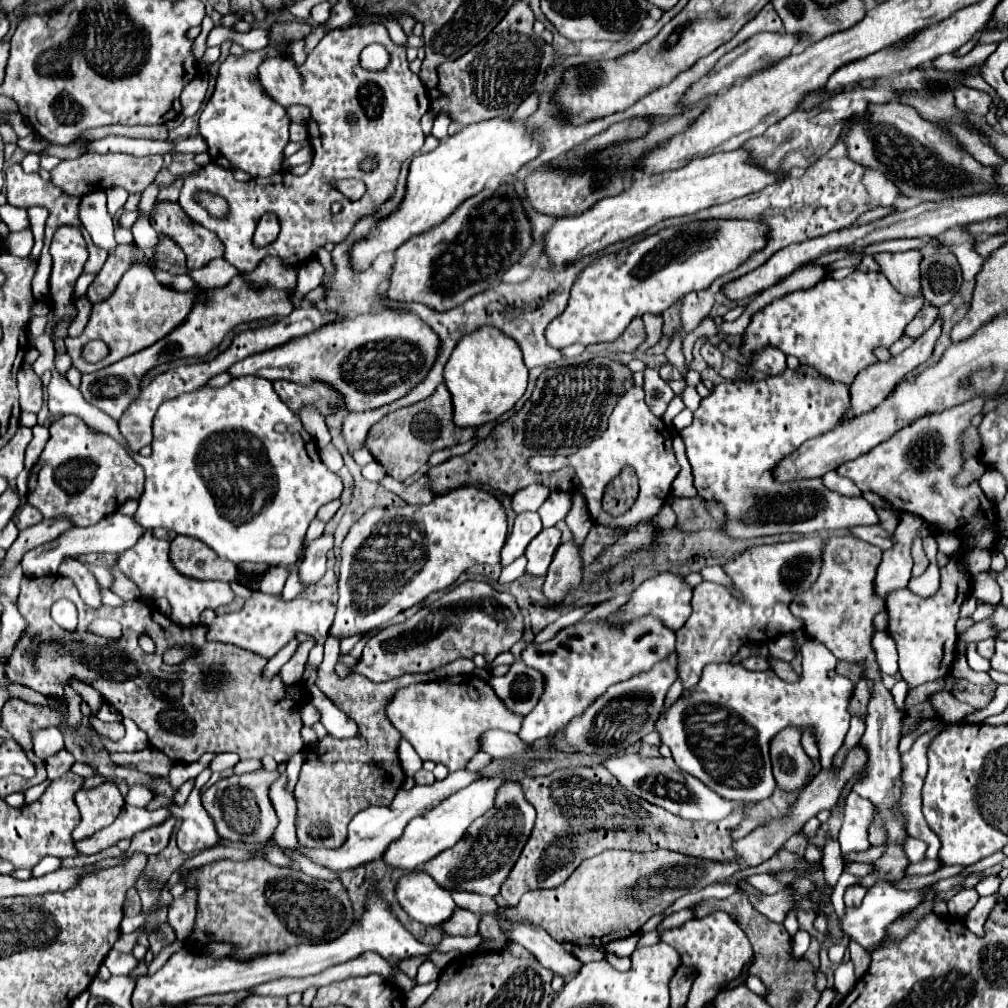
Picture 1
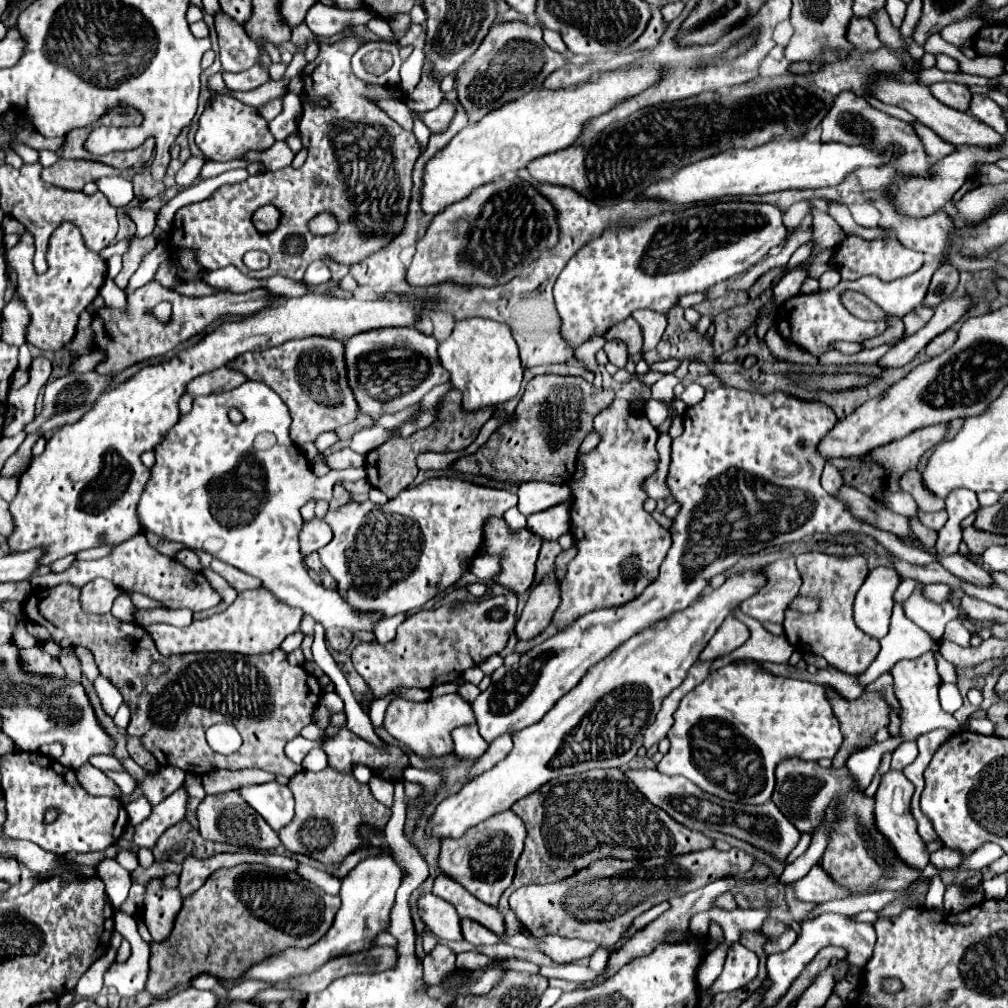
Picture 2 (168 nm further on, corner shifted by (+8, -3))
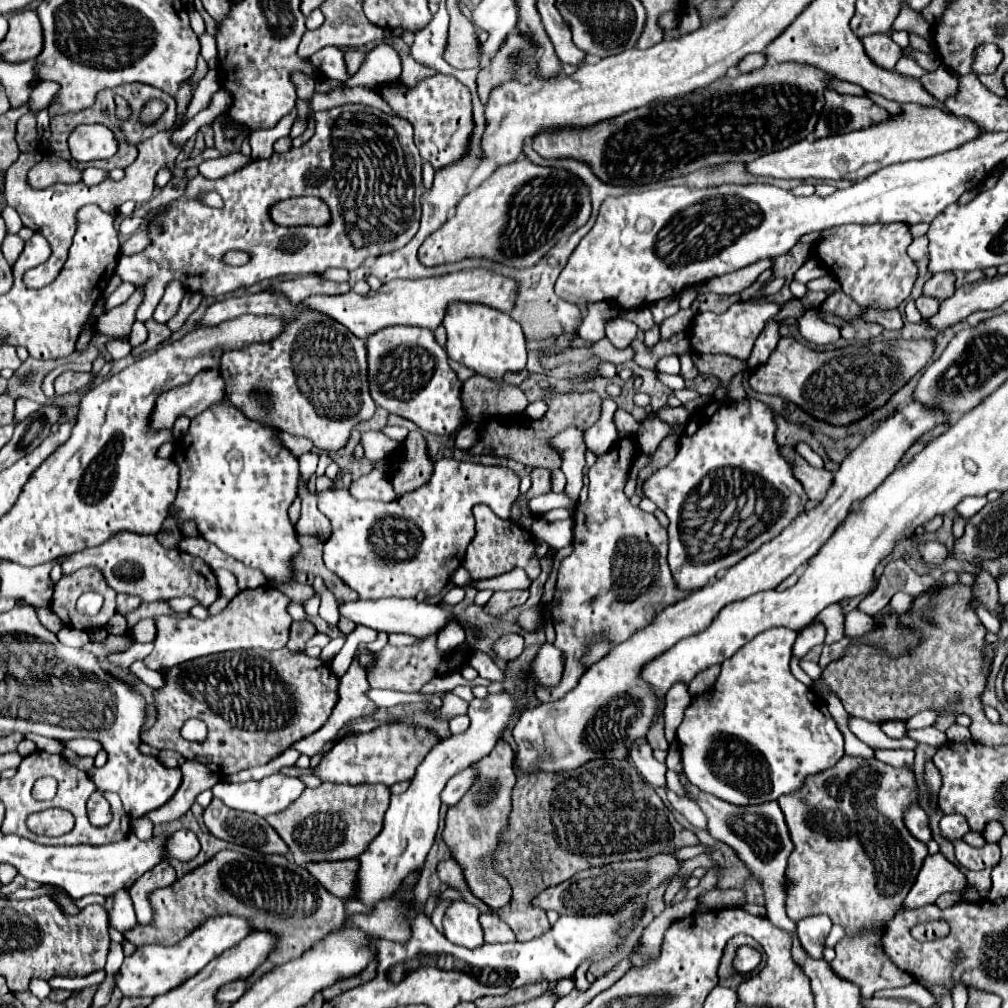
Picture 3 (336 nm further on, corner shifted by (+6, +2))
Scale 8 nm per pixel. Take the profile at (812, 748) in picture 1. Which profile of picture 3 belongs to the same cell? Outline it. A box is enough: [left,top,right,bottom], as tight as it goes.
[848,716,918,750]

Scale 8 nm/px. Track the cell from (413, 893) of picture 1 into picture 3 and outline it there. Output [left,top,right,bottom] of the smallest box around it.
[444,900,484,948]

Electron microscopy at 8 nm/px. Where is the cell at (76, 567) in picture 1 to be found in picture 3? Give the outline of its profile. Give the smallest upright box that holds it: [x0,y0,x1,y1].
[116,594,142,616]

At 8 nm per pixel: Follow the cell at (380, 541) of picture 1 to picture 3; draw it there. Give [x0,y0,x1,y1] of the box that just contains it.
[316,458,520,600]

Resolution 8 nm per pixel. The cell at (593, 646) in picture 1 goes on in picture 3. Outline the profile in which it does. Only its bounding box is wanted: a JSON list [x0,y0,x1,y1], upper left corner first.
[442,768,476,806]

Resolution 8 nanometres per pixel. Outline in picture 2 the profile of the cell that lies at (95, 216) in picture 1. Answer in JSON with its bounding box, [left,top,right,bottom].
[100,277,127,309]

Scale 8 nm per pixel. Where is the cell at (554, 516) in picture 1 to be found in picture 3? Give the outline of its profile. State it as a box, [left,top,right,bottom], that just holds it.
[532,518,572,550]

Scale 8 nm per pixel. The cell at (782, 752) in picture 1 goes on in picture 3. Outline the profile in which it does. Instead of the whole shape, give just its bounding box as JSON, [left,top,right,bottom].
[778,756,920,998]

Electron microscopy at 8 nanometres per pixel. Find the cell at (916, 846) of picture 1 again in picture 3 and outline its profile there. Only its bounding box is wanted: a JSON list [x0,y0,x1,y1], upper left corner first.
[940,814,970,840]

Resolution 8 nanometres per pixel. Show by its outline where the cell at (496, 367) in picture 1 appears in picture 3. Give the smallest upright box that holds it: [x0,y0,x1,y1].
[442,302,526,380]

